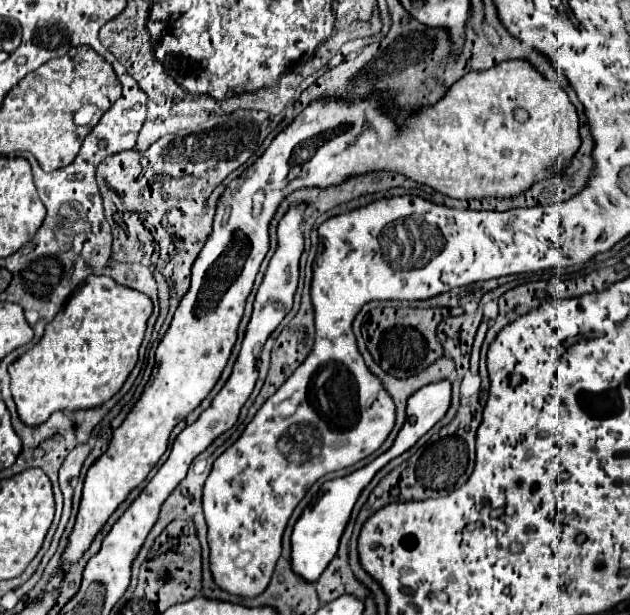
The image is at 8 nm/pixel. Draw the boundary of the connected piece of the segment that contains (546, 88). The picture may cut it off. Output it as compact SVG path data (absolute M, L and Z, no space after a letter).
M507 60L493 70L465 74L461 82L455 82L451 86L451 92L445 94L445 100L415 114L405 128L397 128L391 112L383 110L379 102L349 104L333 102L331 98L327 98L325 102L313 102L313 106L305 108L283 132L277 134L263 156L257 158L255 164L249 166L237 180L233 180L221 196L213 232L209 234L201 254L193 264L191 288L181 298L171 326L157 346L151 380L147 382L137 404L129 410L123 424L113 432L107 452L103 452L101 458L97 458L87 470L79 514L73 532L69 534L67 548L61 556L63 578L67 570L83 558L93 538L105 526L117 506L129 496L135 486L139 486L147 478L151 468L159 462L159 458L167 450L169 434L177 426L177 422L193 412L217 384L237 340L237 326L243 316L245 300L269 250L269 222L279 202L287 194L305 186L335 186L345 178L361 172L365 174L373 170L389 170L401 172L411 180L427 184L433 190L459 200L515 198L519 194L525 194L533 184L541 180L563 176L571 166L571 160L577 154L579 146L579 120L575 106L569 102L565 90L557 82L545 80L525 60Z

